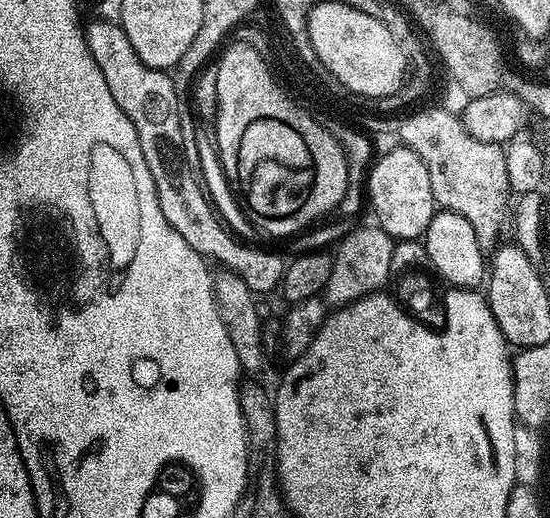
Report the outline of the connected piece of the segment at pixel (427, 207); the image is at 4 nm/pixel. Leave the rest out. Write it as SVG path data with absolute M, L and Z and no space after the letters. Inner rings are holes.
M394 145L394 150L389 150L381 159L379 157L372 163L367 174L367 202L373 205L373 214L376 225L380 226L395 240L417 240L425 233L431 224L435 213L435 203L431 192L431 176L427 176L427 164L419 160L419 156L406 146Z

